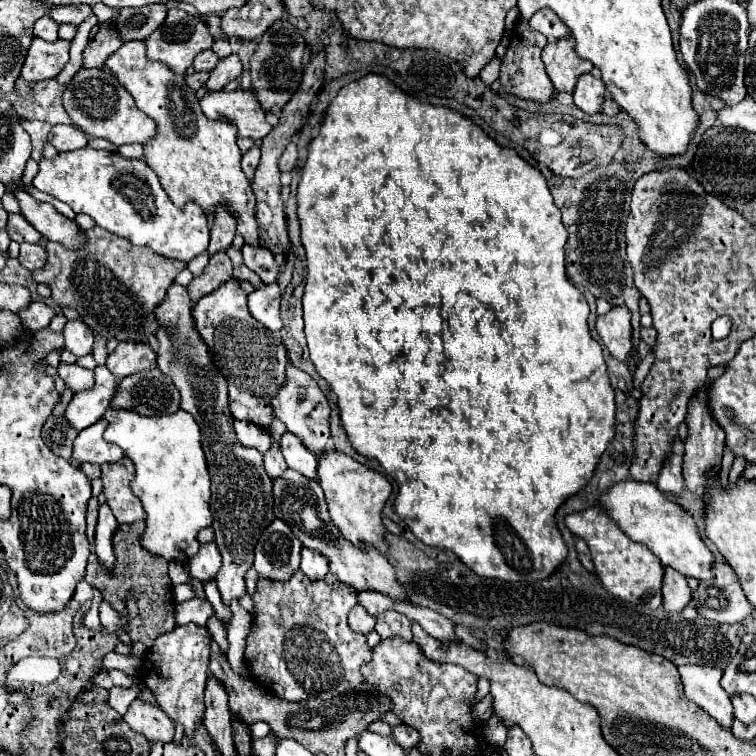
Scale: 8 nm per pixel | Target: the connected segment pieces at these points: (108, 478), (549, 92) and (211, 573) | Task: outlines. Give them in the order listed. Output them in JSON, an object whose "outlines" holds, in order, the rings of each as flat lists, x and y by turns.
{"outlines":[[[126,456,120,462,102,466,102,482,106,502,112,508,118,524,130,524,144,520,144,510,140,500,130,490,130,480,134,474,134,464]],[[520,20,516,24,516,30,512,34,516,40,510,42,510,48,506,52,506,56,502,58,502,66,500,66,500,84,504,88,506,94,514,94,522,100,534,100,534,102,548,102,556,96,556,90,544,70,544,62,540,60,540,52,546,46,546,36,532,30,532,26,526,20]],[[214,542,210,544,202,544,198,554,192,558,190,562,190,578,192,580,198,580,198,582,210,582,210,580,216,580,216,574,222,566,222,558,220,558,220,552,216,548]]]}

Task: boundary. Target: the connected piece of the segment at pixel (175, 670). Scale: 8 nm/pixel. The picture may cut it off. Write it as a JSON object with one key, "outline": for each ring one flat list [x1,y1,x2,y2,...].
{"outline":[[194,622,176,626,172,632,166,632,156,638,154,646,148,652,144,668,140,670,142,680,154,692,158,706,174,720,184,724,186,736,192,738,196,724,204,714,204,686,210,662,210,642,212,636,206,626]]}

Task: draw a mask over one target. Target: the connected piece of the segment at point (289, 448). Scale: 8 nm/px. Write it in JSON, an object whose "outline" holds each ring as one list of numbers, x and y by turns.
{"outline":[[286,432,282,438,282,454,284,454,288,466,292,466,294,470,300,470,300,474,316,480,316,456,292,432]]}

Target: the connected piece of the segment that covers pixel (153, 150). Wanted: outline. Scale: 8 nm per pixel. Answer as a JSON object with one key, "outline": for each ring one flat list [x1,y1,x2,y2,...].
{"outline":[[144,40,124,42,104,66,130,92,138,110,156,122,156,136,144,144,144,160,158,174,166,194,182,206,188,200,198,202,204,210,212,210,216,202,228,202,236,210,238,232,246,244,258,246,256,200,248,178,240,168,242,154,236,144,236,126,226,120,208,120,200,110,196,90,186,84,184,74,174,74,166,64,152,62,146,56]]}

